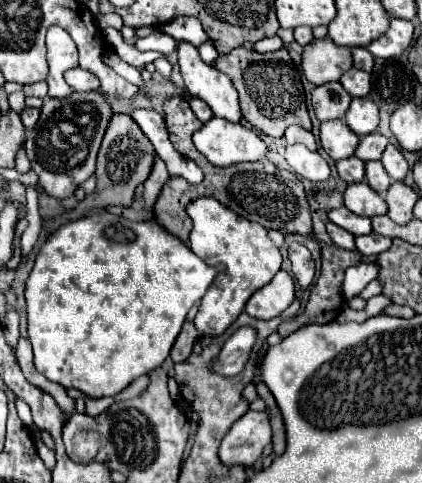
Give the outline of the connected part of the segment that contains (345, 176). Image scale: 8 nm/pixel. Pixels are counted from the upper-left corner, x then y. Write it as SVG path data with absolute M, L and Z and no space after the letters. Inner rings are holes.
M349 157L337 161L339 177L347 183L361 183L365 179L365 163L359 157Z

